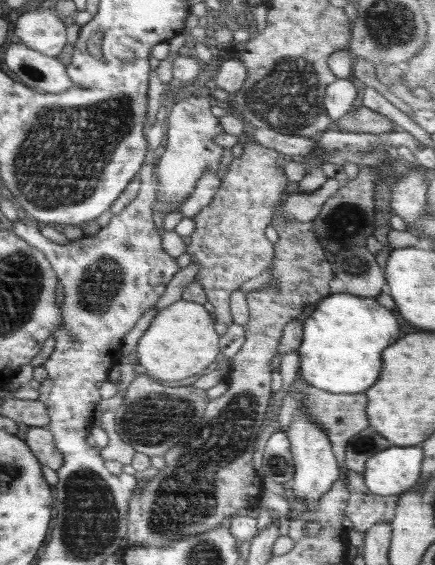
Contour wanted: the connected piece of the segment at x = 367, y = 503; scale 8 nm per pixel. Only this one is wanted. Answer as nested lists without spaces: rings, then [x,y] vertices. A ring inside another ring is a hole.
[[[349,468],[344,476],[350,496],[345,516],[352,521],[352,528],[366,532],[377,522],[389,523],[395,515],[399,495],[382,496],[368,490],[363,474]]]

